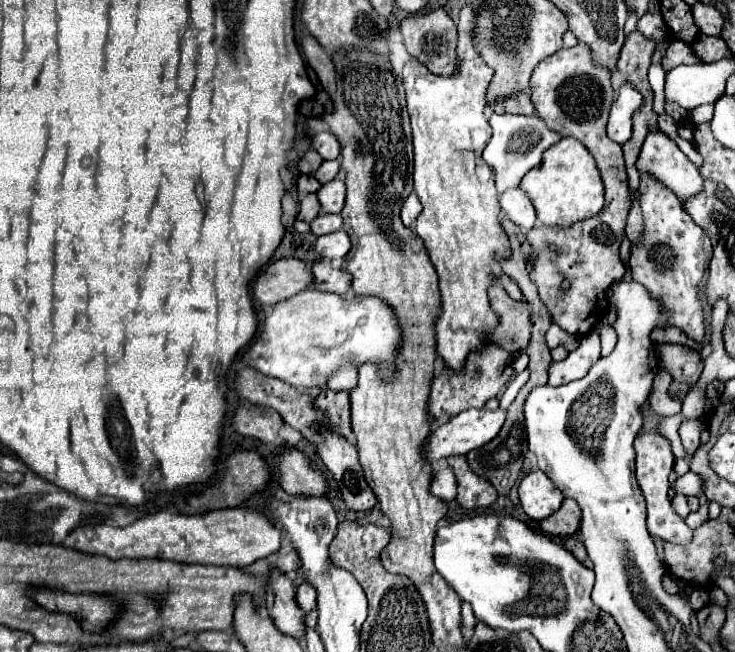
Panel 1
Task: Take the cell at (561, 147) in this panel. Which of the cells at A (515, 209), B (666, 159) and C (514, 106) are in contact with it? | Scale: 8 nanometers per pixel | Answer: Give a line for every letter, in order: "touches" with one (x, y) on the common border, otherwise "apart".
A: touches (531, 202)
B: apart
C: apart

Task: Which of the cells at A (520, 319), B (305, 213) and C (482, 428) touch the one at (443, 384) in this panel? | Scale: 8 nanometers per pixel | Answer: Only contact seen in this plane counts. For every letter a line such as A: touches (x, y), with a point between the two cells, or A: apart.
A: touches (501, 347)
B: apart
C: touches (467, 409)

